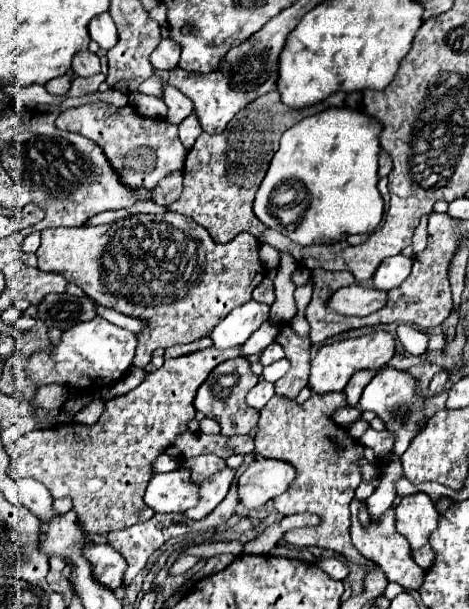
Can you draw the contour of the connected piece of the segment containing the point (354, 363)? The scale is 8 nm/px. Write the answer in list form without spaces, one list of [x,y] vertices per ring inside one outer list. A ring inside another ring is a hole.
[[[375,331],[357,339],[345,339],[345,341],[335,341],[331,345],[325,345],[317,351],[317,355],[311,359],[311,373],[309,373],[309,389],[313,393],[333,393],[333,391],[343,391],[347,381],[351,379],[353,373],[361,369],[373,369],[379,371],[383,365],[391,361],[395,355],[395,337],[389,335],[387,331]]]

